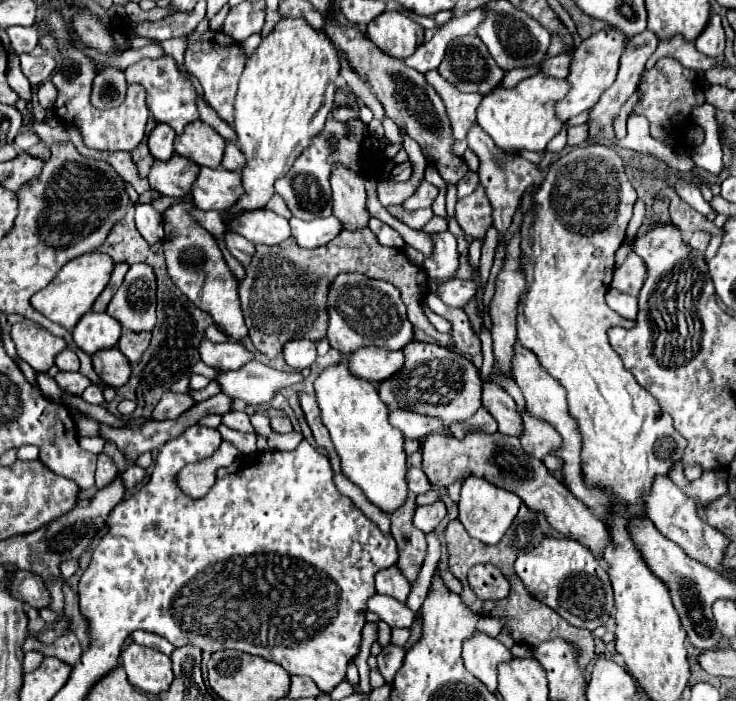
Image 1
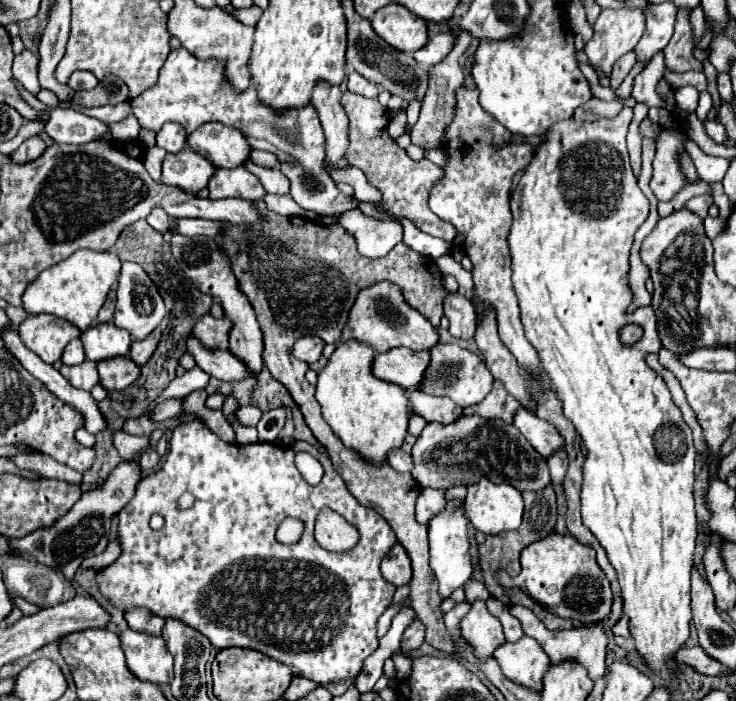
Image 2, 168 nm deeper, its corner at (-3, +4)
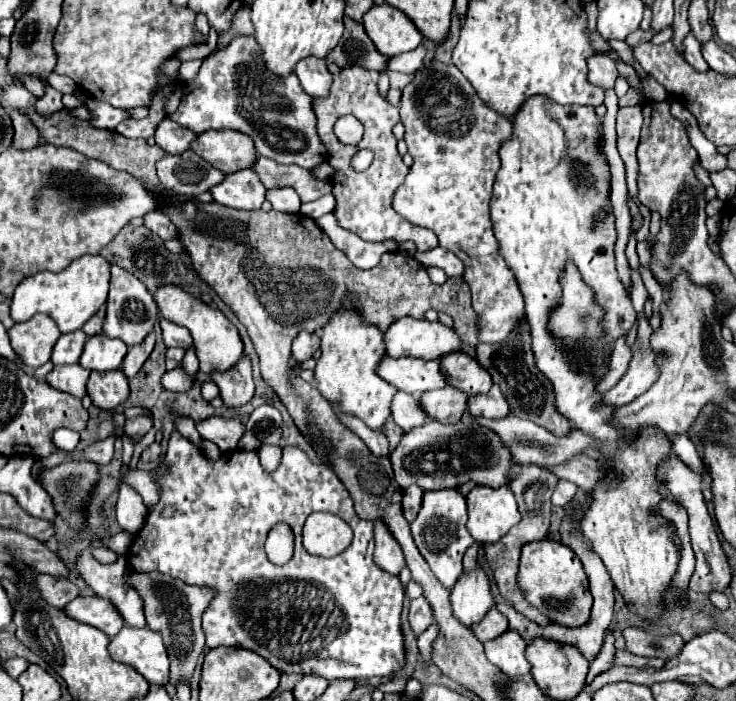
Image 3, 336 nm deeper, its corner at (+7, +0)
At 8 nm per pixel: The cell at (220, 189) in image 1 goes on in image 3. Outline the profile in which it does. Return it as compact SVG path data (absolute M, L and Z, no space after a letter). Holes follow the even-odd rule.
M242 169L238 173L226 175L226 179L210 193L220 205L242 211L260 209L266 199L266 187L260 183L258 175L252 173L252 169Z

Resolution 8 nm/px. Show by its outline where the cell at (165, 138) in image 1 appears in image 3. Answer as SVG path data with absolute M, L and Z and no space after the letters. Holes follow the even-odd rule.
M166 117L158 125L154 137L156 137L156 145L162 147L166 153L170 153L170 155L182 155L184 151L190 149L192 141L196 139L196 133Z

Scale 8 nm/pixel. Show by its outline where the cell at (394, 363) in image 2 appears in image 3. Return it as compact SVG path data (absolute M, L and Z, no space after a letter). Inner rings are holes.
M386 357L384 363L378 365L378 373L400 391L406 391L410 395L422 395L426 391L442 389L448 385L446 377L440 371L440 363L440 359L424 361L414 357Z

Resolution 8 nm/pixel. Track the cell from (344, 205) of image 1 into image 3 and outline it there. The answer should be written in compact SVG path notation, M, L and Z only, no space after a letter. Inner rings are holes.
M304 57L296 63L296 75L304 87L304 91L312 97L324 97L332 85L332 73L328 71L326 59L320 57Z

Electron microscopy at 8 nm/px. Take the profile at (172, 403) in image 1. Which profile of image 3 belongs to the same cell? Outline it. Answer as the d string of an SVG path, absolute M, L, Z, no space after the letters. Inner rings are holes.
M134 417L134 419L126 419L126 423L124 423L124 435L130 437L134 445L136 445L150 429L152 429L152 419L150 419L150 417Z

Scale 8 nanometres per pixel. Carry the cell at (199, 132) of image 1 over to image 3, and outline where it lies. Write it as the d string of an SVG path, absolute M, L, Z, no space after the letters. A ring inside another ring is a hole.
M208 131L200 133L192 143L192 151L216 165L222 173L236 173L256 163L256 147L250 135L240 131Z

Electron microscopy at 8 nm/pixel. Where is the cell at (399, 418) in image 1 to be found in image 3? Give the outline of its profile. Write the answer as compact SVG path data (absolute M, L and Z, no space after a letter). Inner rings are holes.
M448 385L422 395L424 411L440 423L458 423L468 409L468 393Z

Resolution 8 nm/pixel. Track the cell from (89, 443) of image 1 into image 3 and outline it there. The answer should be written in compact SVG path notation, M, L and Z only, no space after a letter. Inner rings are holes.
M58 429L52 433L54 447L58 447L62 451L74 451L78 441L80 441L80 435L76 431L70 431L70 429Z

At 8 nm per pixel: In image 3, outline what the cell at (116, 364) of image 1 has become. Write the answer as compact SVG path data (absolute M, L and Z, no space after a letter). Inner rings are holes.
M120 369L112 373L90 373L86 389L92 405L104 411L112 411L118 405L124 405L130 397L128 377Z

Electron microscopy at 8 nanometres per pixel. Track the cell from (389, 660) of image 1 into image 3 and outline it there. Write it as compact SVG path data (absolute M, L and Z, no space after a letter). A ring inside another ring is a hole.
M418 597L410 603L410 613L408 613L410 625L414 629L416 635L420 635L426 627L430 627L434 623L434 615L432 615L432 607L426 601L426 597Z

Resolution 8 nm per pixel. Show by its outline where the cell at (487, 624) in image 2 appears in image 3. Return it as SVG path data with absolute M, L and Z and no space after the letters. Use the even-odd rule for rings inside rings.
M480 563L472 571L462 571L460 579L452 587L450 601L454 615L466 627L482 621L482 617L496 605L490 589L490 579Z

